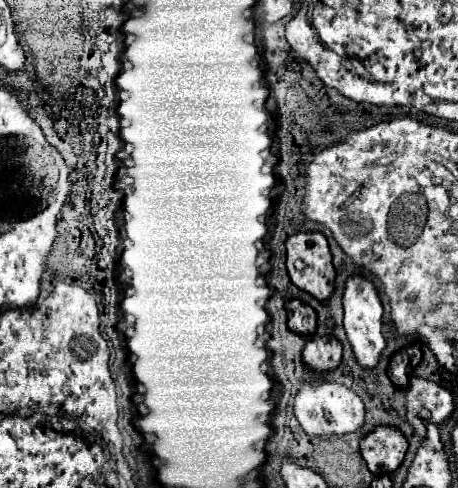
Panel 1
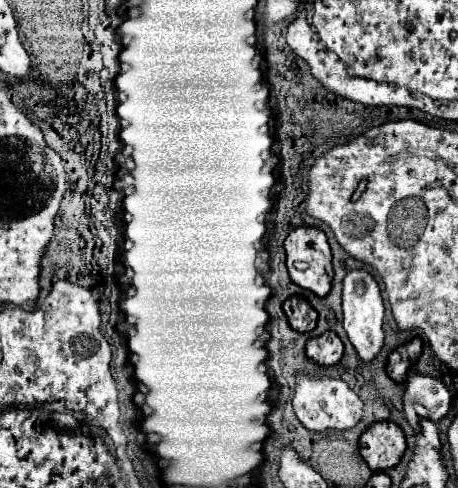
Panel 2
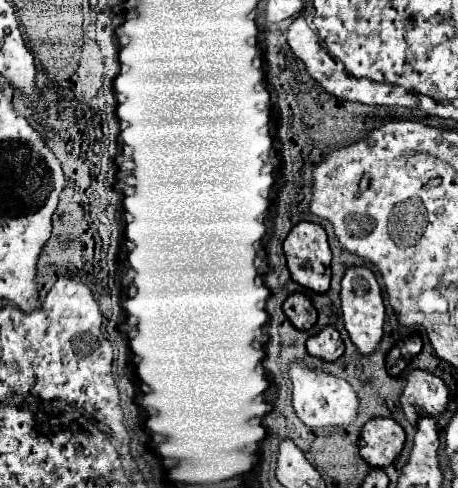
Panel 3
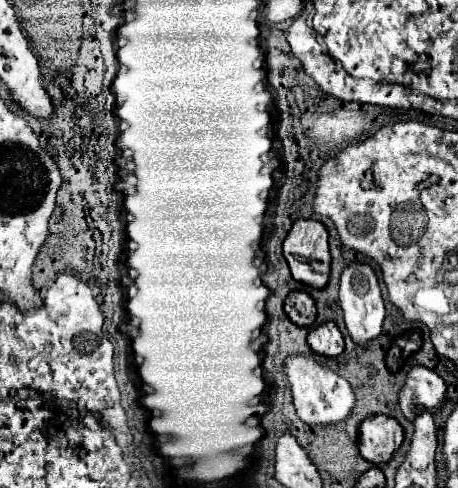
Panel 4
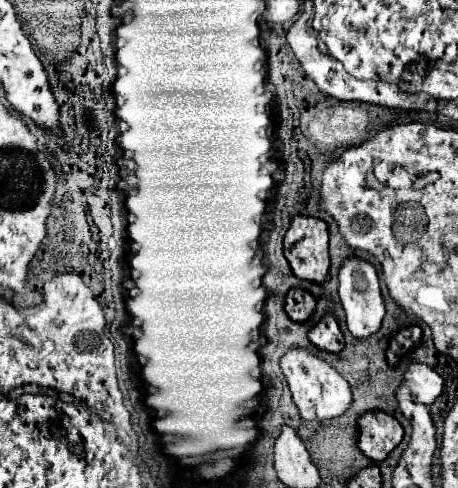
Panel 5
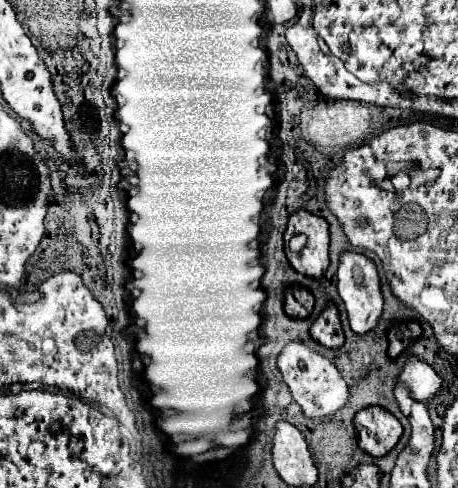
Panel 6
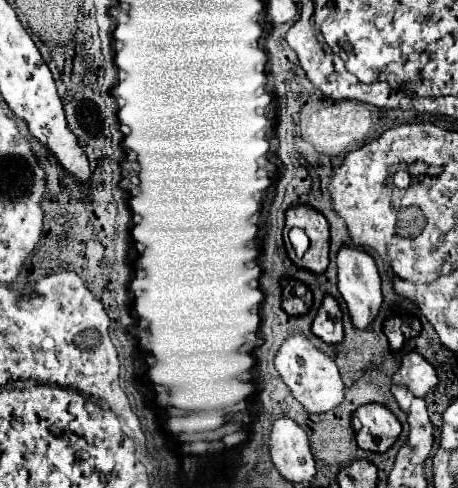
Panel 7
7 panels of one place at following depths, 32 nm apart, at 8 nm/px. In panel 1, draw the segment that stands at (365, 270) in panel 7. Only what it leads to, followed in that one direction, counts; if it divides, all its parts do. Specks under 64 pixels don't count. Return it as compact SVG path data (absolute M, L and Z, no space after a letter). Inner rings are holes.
M352 276L346 282L344 290L344 328L348 342L352 344L352 352L362 368L372 370L380 362L380 354L386 348L386 340L382 334L382 304L374 284L370 284L362 276Z

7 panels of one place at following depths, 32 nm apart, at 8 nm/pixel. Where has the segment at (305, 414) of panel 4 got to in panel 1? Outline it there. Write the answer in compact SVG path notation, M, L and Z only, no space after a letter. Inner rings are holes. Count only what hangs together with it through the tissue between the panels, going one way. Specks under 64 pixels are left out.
M304 384L294 400L294 414L308 436L342 436L352 434L364 426L364 404L346 386L330 384Z

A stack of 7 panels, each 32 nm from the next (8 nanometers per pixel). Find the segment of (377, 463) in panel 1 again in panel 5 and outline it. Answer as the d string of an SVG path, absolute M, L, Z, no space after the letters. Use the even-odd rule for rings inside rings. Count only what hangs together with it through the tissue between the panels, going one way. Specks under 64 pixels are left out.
M368 412L358 420L358 448L374 462L382 462L400 444L404 430L386 412Z

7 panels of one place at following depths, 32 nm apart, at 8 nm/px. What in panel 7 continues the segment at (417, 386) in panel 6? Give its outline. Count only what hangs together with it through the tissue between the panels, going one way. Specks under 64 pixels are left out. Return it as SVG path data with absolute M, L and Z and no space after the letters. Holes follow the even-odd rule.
M408 352L392 378L394 384L406 386L414 396L424 398L438 386L438 376L430 362L426 362L420 354Z

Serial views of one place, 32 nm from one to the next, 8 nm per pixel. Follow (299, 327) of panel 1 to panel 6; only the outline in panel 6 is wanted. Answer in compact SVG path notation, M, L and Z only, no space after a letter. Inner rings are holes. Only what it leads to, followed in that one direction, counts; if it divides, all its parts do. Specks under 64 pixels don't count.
M288 286L284 292L284 312L292 318L306 318L314 308L314 296L300 286Z

